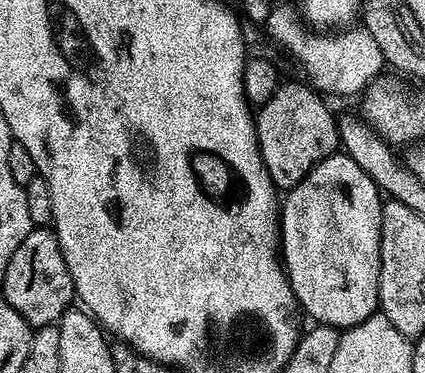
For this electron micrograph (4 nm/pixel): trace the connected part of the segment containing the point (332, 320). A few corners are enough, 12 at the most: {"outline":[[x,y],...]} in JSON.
{"outline":[[331,154],[287,191],[299,309],[347,328],[380,305],[381,191]]}

